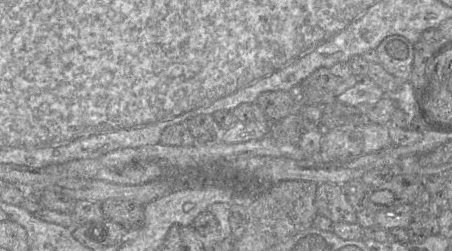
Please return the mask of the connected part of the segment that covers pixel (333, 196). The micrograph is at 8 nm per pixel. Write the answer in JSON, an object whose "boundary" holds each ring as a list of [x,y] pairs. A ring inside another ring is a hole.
{"boundary":[[[317,184],[315,194],[317,214],[333,223],[356,223],[356,211],[345,197],[342,185]]]}

